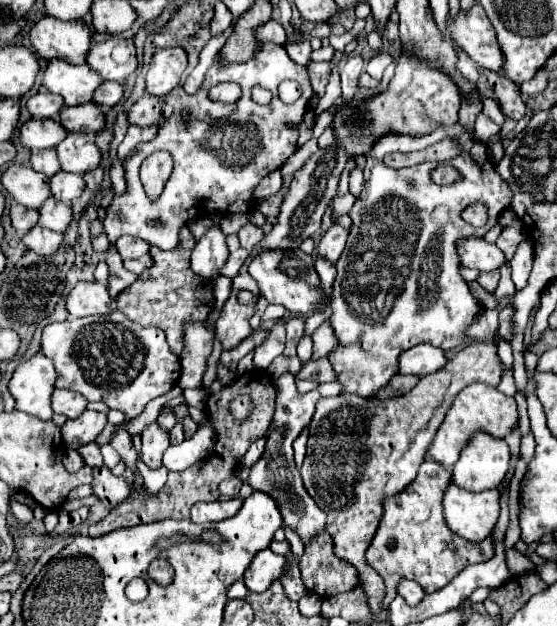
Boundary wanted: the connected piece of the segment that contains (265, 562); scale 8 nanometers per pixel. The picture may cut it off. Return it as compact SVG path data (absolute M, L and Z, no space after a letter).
M269 548L261 550L251 566L247 568L247 574L243 574L245 586L251 592L265 592L269 588L269 584L277 578L281 578L285 568L285 558L279 554L273 554Z

